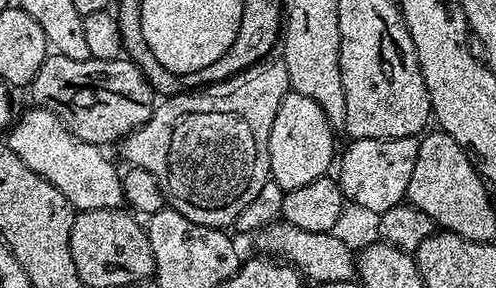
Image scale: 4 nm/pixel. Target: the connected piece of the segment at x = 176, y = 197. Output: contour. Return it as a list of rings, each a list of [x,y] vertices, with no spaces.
[[[272,56],[227,82],[191,92],[176,92],[171,95],[173,98],[165,102],[163,99],[153,109],[150,120],[123,139],[118,149],[129,158],[132,166],[146,168],[146,172],[160,182],[165,203],[186,216],[186,220],[194,220],[194,224],[203,226],[228,228],[235,223],[238,212],[242,212],[270,180],[270,128],[274,128],[274,116],[278,116],[278,108],[289,92],[290,76],[284,59]]]

